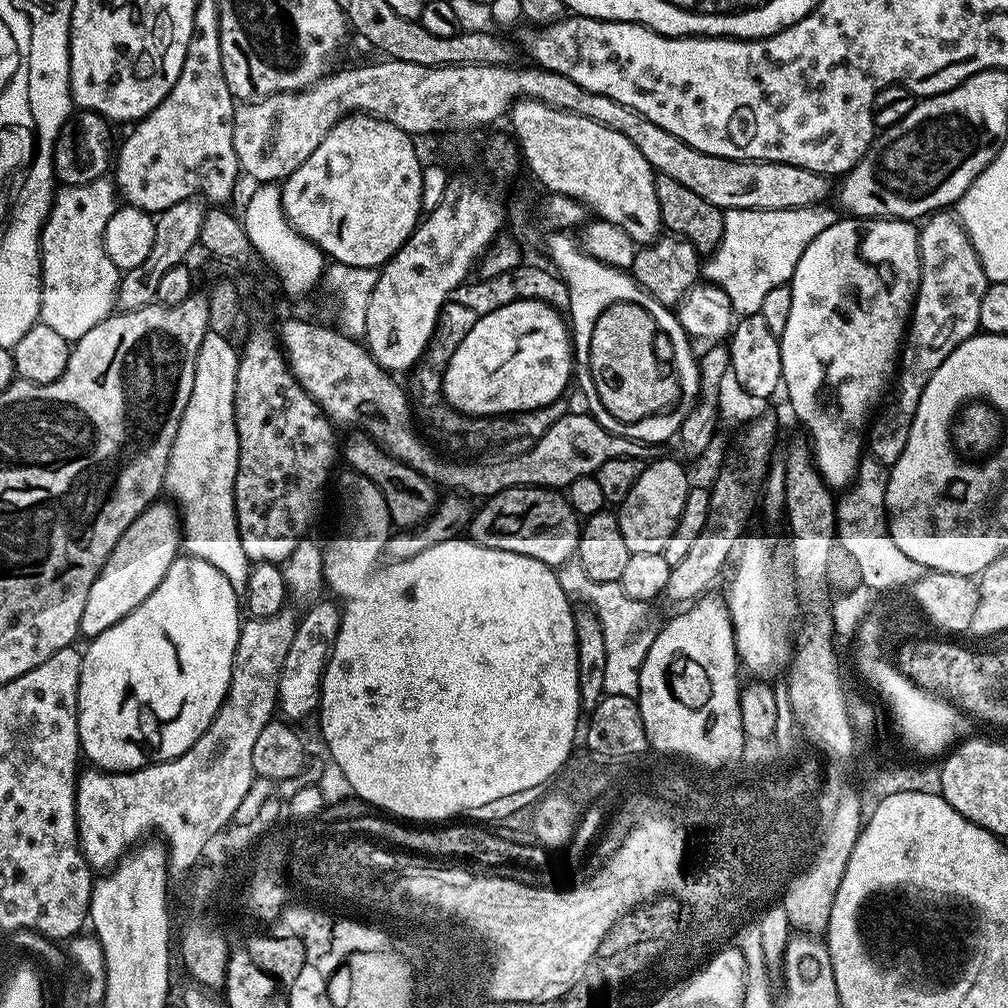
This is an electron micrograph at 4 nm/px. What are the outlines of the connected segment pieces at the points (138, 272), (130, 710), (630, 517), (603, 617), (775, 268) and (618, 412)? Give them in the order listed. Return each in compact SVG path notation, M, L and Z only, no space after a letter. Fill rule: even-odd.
M193 198L174 202L162 213L155 217L156 229L154 230L154 250L150 250L150 258L142 262L142 266L134 266L134 270L123 273L120 277L120 288L116 292L116 302L121 309L145 308L158 297L158 285L166 270L185 263L189 258L188 251L200 243L200 227L204 221L206 208L199 199Z
M177 556L166 570L166 578L158 582L158 590L142 606L130 610L110 630L91 637L88 649L83 649L76 721L80 750L87 763L106 772L133 772L151 760L173 760L190 750L226 698L241 623L242 600L226 574L197 556Z
M656 460L649 463L634 482L634 490L619 505L618 515L622 526L622 538L626 538L629 553L641 552L654 554L663 552L670 534L674 534L674 526L678 526L678 518L682 514L682 506L686 506L686 494L690 487L684 468L676 460Z
M571 556L566 562L560 564L555 571L559 585L570 598L584 603L596 614L604 634L606 646L606 686L605 696L621 696L636 700L640 694L640 675L642 662L649 652L650 646L656 637L658 628L652 622L653 608L649 603L638 602L630 598L617 583L596 583L582 568L581 560Z
M828 206L772 211L725 209L722 238L716 250L703 261L703 277L725 292L733 313L757 315L767 291L789 283L806 247L818 234L836 224L838 214L824 207Z
M614 302L602 310L598 322L594 322L586 356L593 368L592 384L600 388L600 400L609 417L627 421L628 412L636 408L636 400L661 400L664 404L672 404L668 406L681 403L680 383L669 365L660 361L660 352L668 351L666 334L658 330L654 318L650 318L643 306L634 306L634 302Z

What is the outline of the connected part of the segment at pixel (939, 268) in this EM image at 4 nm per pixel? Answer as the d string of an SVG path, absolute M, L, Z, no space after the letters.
M937 210L931 213L919 225L918 231L920 288L916 291L906 339L898 356L898 375L894 380L896 397L892 401L889 399L879 409L880 417L878 412L866 429L867 451L885 466L894 465L898 458L902 458L922 390L926 390L926 382L930 382L934 370L942 366L944 359L959 344L977 335L980 326L978 310L982 307L982 294L986 294L990 283L970 242L968 231L955 211Z

